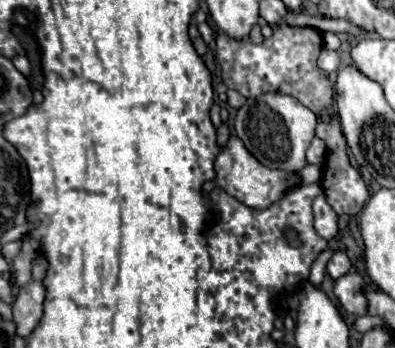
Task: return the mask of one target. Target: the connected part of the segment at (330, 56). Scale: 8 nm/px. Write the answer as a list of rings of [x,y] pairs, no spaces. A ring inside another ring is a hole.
[[[322,48],[320,56],[318,56],[318,66],[324,70],[324,72],[336,72],[340,68],[340,56],[338,52],[332,52],[332,50],[326,50]]]

